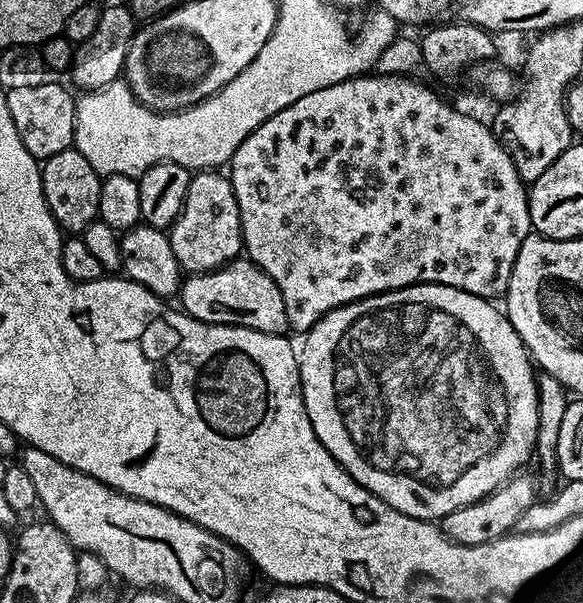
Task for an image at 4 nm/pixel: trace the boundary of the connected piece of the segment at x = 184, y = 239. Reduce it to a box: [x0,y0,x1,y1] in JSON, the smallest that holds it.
[167,170,244,273]

